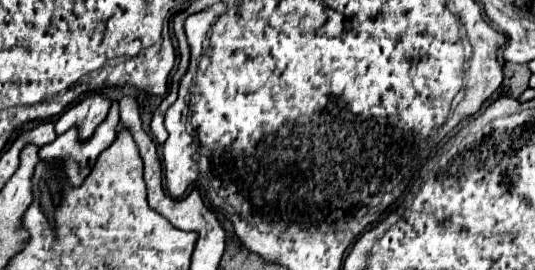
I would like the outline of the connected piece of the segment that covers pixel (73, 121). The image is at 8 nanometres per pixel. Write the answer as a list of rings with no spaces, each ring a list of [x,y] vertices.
[[[92,93],[82,103],[74,105],[66,113],[62,113],[54,123],[54,131],[56,131],[56,135],[62,135],[68,129],[76,127],[78,139],[88,141],[90,135],[94,133],[94,129],[106,117],[108,109],[110,109],[110,101],[104,99],[100,93]]]

